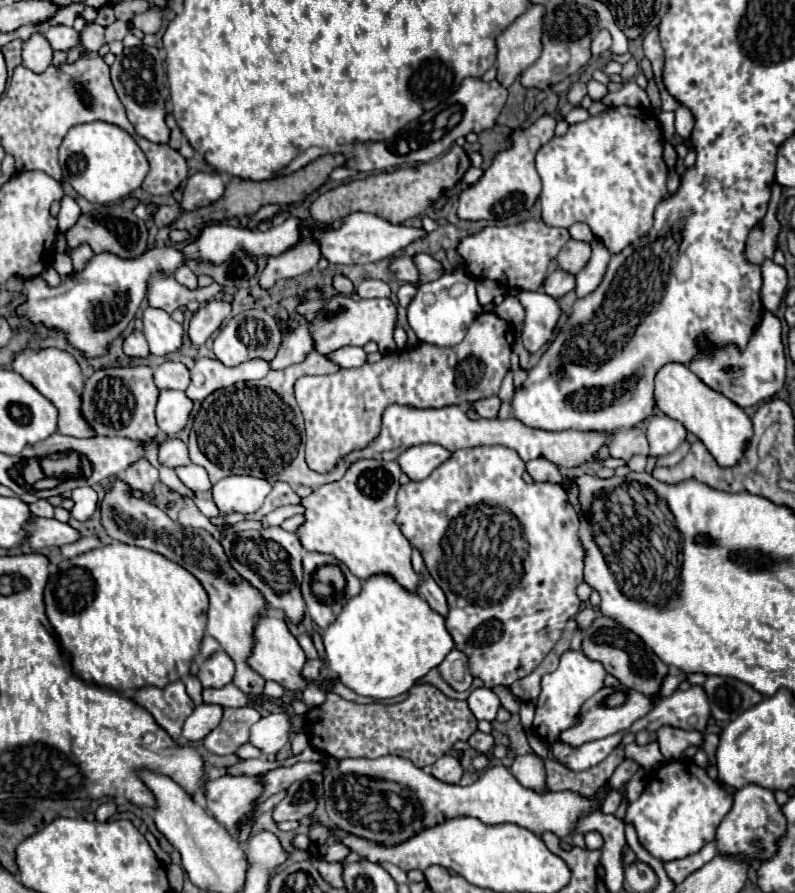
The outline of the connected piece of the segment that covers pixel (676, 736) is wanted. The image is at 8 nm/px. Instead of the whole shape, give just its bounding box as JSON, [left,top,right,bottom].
[657,727,703,761]

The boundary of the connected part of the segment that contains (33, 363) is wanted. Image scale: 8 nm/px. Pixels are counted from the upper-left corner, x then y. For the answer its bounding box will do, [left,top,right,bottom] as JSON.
[13,347,95,437]

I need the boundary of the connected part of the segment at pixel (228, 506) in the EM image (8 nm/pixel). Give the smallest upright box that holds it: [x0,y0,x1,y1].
[213,475,271,515]

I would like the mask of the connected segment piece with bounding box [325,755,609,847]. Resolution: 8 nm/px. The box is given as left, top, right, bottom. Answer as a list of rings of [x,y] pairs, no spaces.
[[[395,755],[377,759],[343,759],[335,771],[325,775],[325,799],[331,805],[327,815],[331,823],[355,837],[393,847],[427,827],[437,827],[445,819],[475,817],[485,825],[515,823],[537,835],[547,831],[567,837],[575,831],[577,821],[597,811],[607,797],[607,783],[593,795],[583,797],[575,791],[531,791],[523,787],[507,767],[487,767],[485,773],[469,787],[451,785],[415,767],[411,761]]]

